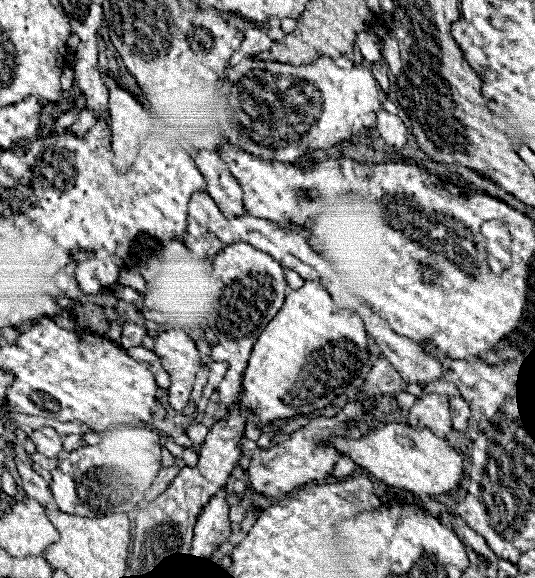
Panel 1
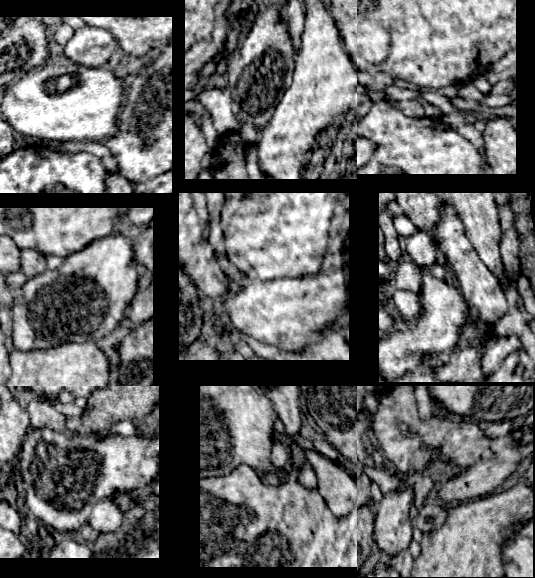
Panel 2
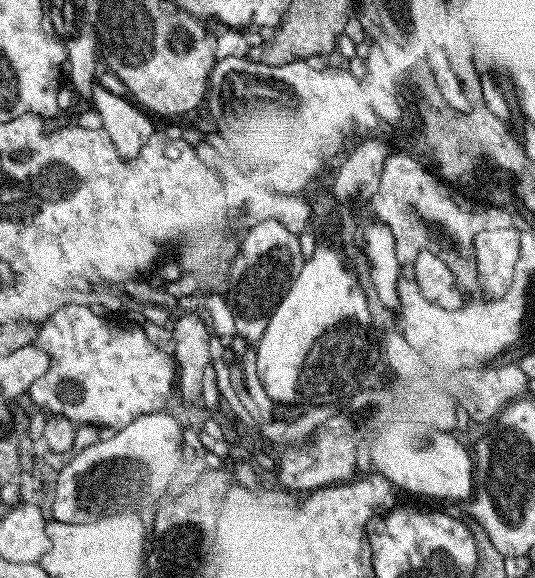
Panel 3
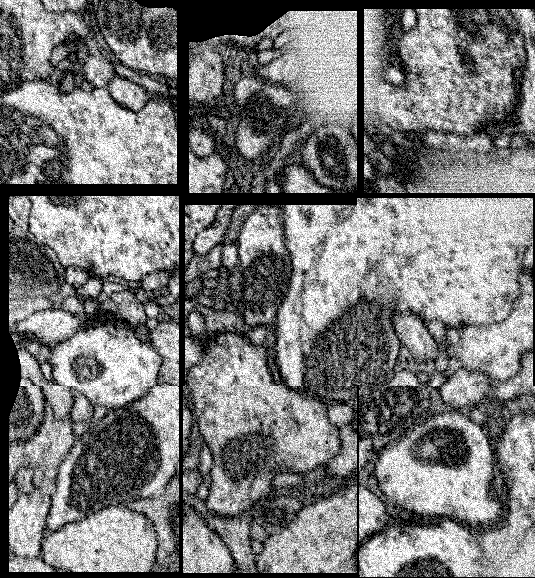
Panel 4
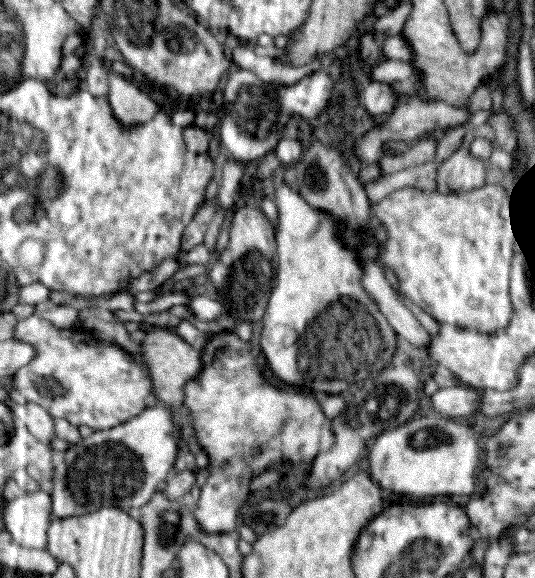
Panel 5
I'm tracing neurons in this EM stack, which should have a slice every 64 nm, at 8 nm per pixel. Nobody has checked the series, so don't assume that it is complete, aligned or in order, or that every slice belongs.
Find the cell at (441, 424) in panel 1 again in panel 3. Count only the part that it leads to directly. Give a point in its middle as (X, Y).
(439, 409)

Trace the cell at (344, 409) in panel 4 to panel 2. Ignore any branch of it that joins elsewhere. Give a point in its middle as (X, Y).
(498, 430)

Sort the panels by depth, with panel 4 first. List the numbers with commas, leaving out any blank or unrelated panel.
4, 5, 2, 3, 1

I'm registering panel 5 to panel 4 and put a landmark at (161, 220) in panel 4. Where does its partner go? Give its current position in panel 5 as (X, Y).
(145, 221)

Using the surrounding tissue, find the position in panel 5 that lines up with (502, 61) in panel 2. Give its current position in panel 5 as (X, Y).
(158, 264)

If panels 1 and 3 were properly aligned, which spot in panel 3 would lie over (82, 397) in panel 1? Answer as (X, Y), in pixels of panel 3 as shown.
(104, 387)

